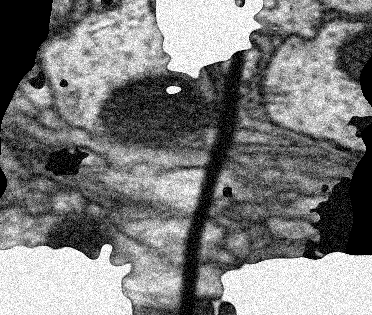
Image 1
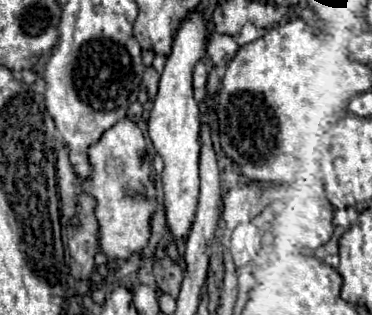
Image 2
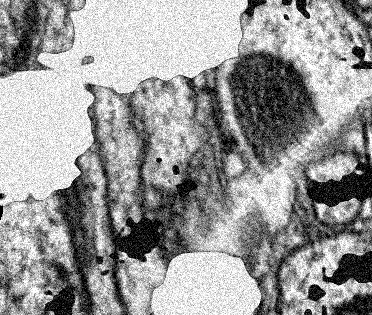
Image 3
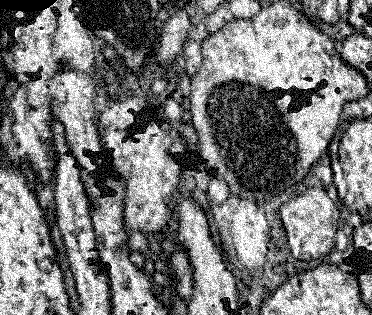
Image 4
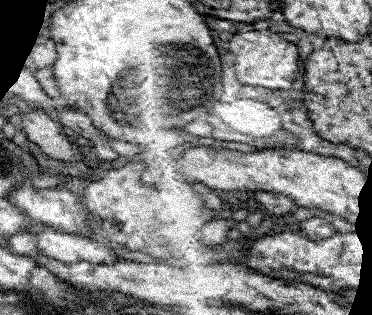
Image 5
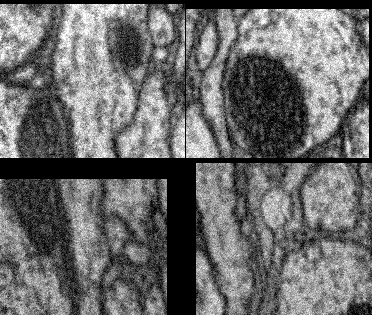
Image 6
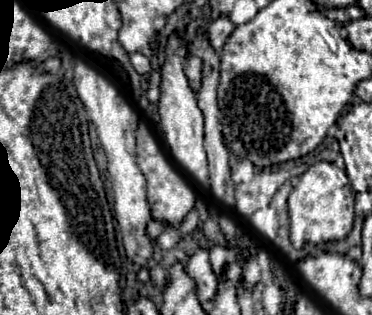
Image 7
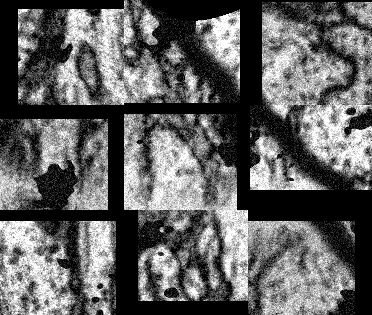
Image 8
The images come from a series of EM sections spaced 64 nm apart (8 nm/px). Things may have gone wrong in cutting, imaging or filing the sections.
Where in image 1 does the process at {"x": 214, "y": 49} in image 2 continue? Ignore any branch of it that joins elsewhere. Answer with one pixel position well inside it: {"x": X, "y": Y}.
{"x": 47, "y": 116}

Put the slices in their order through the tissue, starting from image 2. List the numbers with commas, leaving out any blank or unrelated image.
2, 7, 1, 6, 8, 5, 4, 3

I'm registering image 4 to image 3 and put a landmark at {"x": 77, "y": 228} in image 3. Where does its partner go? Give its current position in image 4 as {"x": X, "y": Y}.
{"x": 68, "y": 274}

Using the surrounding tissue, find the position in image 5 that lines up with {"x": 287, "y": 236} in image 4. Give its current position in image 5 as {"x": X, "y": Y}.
{"x": 266, "y": 86}

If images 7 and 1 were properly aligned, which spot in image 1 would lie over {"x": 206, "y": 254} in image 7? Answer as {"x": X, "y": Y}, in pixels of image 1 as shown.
{"x": 269, "y": 217}

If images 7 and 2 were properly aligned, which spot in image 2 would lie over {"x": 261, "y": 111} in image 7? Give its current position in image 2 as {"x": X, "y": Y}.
{"x": 254, "y": 129}

